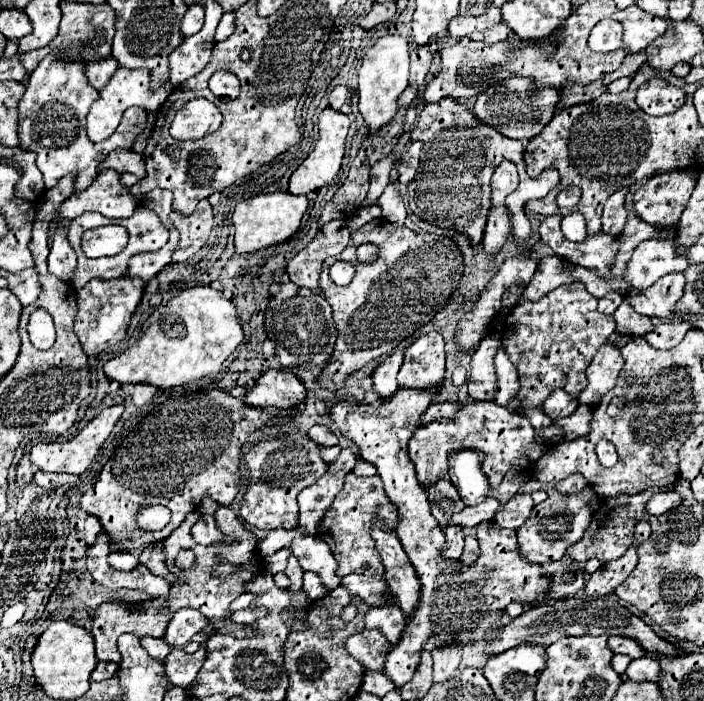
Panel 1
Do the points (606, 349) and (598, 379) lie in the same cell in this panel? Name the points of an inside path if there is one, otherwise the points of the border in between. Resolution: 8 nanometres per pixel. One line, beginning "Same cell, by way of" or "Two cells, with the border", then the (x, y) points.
Same cell, by way of (600, 372)

